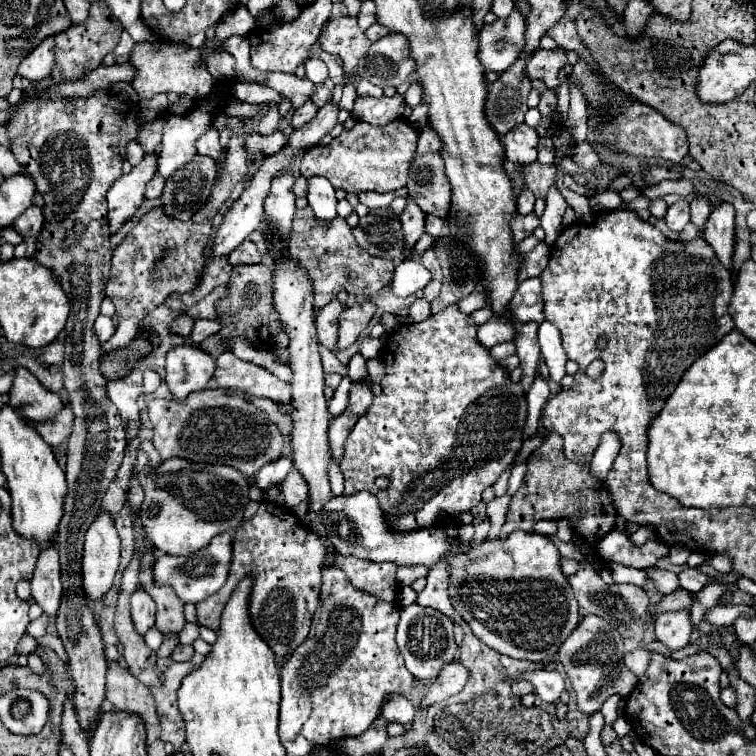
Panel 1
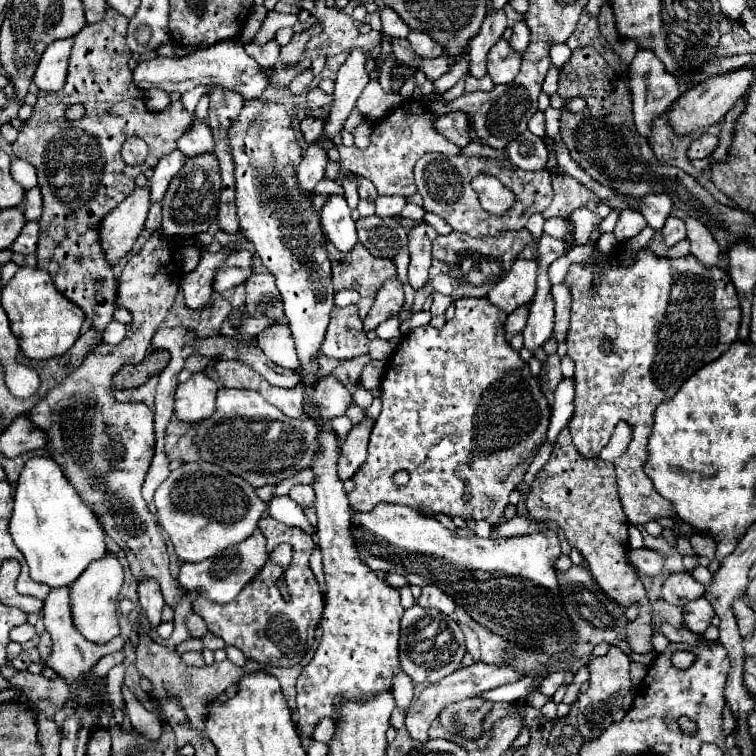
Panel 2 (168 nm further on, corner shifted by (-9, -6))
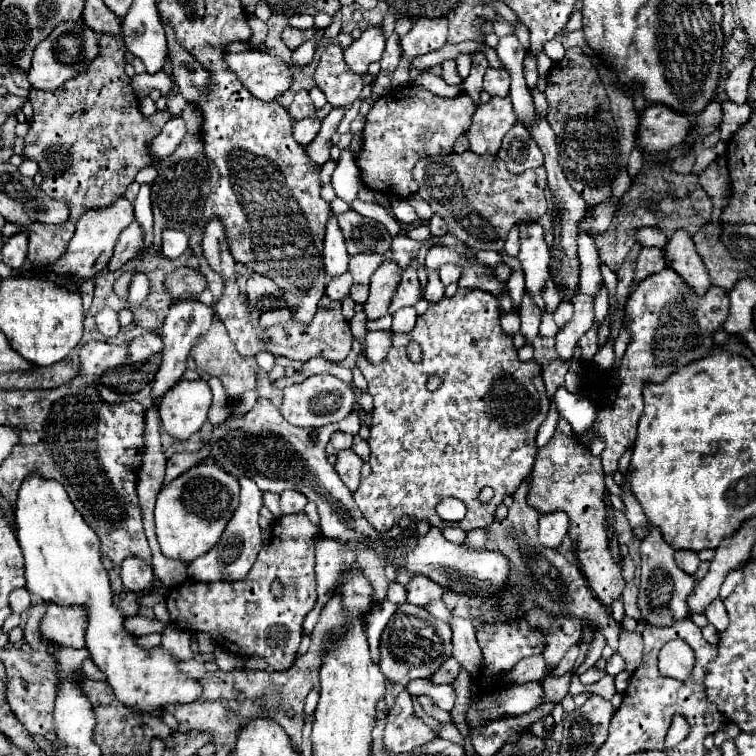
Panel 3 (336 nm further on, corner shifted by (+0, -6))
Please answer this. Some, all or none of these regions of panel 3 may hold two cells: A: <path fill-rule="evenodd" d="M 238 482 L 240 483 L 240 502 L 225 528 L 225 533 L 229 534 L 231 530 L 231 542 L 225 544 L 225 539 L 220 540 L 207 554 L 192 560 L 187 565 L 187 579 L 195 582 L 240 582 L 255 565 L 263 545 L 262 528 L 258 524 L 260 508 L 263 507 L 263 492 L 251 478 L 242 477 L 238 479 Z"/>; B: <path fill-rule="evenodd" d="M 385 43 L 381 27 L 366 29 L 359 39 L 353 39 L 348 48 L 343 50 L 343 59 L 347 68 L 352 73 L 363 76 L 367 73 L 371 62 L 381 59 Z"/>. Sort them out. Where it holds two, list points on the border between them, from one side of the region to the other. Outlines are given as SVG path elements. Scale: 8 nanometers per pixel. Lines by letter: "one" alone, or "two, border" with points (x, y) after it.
A: one
B: one

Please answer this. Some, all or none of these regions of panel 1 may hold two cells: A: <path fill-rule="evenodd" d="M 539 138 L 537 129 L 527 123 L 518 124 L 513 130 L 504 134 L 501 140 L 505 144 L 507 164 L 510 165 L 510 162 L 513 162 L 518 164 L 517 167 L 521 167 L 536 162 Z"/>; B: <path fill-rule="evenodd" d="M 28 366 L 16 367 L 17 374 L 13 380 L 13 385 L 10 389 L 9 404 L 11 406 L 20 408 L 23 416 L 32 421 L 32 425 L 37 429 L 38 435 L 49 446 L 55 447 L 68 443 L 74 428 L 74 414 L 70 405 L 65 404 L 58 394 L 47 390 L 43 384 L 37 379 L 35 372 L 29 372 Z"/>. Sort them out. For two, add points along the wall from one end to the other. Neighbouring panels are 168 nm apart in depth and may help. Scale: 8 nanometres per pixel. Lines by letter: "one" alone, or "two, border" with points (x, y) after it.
A: one
B: two, border (65, 404), (47, 420), (32, 422)

